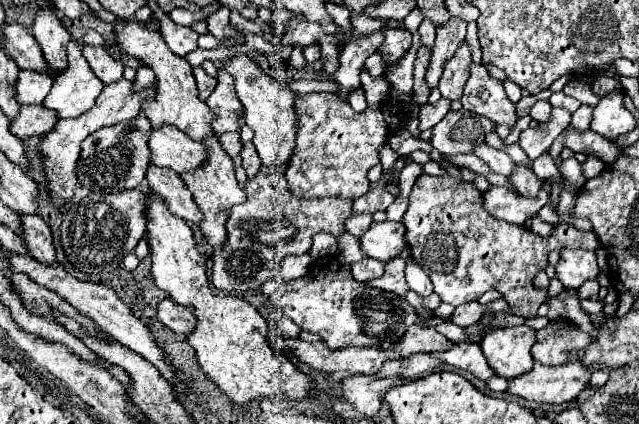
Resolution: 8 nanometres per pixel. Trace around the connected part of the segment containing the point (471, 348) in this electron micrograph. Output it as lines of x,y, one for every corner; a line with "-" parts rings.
456,343
452,349
436,355
436,357
448,365
470,371
472,375
476,375
482,381
496,377
492,367
488,367
488,361
484,359
484,353
480,351
478,343

